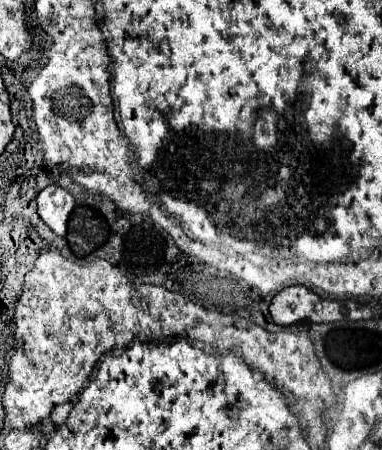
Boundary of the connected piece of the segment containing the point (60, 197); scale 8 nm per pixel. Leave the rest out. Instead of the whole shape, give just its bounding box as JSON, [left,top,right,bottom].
[37,186,73,236]

